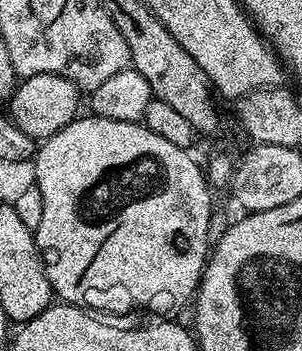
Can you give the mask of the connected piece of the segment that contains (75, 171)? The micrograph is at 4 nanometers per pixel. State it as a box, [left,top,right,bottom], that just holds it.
[32,113,212,317]

